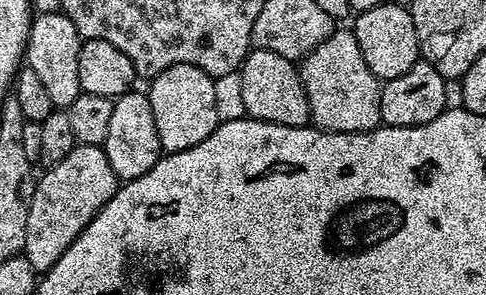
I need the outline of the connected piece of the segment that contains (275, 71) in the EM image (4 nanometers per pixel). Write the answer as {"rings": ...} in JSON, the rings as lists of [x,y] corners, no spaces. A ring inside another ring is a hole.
{"rings":[[[256,48],[250,49],[240,68],[243,82],[243,108],[250,118],[258,118],[261,122],[283,124],[284,126],[308,126],[311,119],[305,89],[301,87],[301,76],[294,59],[279,56],[279,52],[267,52]]]}

